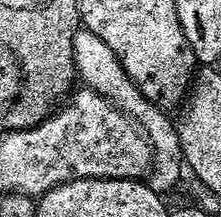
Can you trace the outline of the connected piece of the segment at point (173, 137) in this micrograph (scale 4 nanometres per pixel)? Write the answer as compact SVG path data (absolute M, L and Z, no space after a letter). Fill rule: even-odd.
M79 29L74 35L74 48L76 52L76 71L81 83L89 91L100 93L109 102L117 105L130 119L143 130L155 152L156 176L158 172L159 193L174 189L185 173L186 163L182 150L182 139L179 137L177 125L172 125L169 116L163 109L151 103L149 99L131 81L118 60L118 55L98 35L92 35L89 29Z

